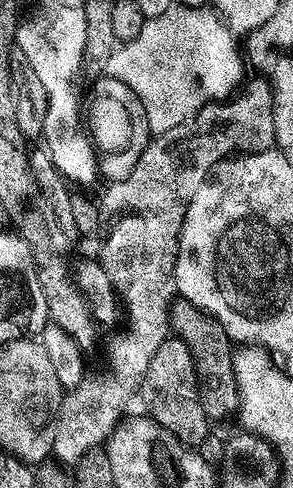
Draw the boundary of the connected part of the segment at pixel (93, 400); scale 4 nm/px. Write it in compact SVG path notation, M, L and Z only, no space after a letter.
M250 83L246 86L244 86L243 88L233 90L232 93L226 94L226 96L224 96L222 98L222 100L220 100L218 102L218 104L216 104L214 107L208 109L206 113L200 113L198 117L188 117L186 121L178 121L177 123L173 123L172 125L160 128L157 132L155 132L153 134L153 136L151 136L151 142L149 143L149 147L145 147L145 155L141 155L141 159L137 159L137 167L133 167L133 171L129 171L129 175L125 175L124 177L114 178L114 180L112 180L111 186L109 186L109 188L105 192L103 192L103 194L98 198L99 211L97 214L97 220L99 220L99 226L96 227L95 231L93 229L93 241L94 241L94 237L95 237L95 255L93 255L93 257L94 257L94 260L96 262L98 262L99 265L105 269L105 274L109 275L109 280L111 283L113 283L113 290L119 299L119 304L121 304L125 308L125 313L126 313L127 319L130 319L130 321L129 321L130 333L125 333L123 335L115 336L109 345L109 363L111 365L111 377L112 377L111 381L89 381L89 382L87 382L85 387L82 389L81 396L78 397L77 403L74 405L72 411L70 408L69 410L66 410L63 413L62 419L61 419L61 425L60 425L60 427L57 427L56 438L54 439L54 443L51 448L52 452L54 454L57 454L58 460L60 462L65 463L65 461L68 461L68 463L71 464L71 467L78 466L78 463L79 463L81 457L83 457L83 455L85 455L86 452L88 452L88 450L90 450L91 446L98 444L98 443L103 443L105 436L106 436L106 433L112 427L112 425L114 425L114 421L116 421L116 417L118 416L118 414L120 414L121 411L123 411L124 409L126 409L128 407L129 402L131 401L131 400L129 400L131 395L134 392L137 393L138 389L142 386L144 375L145 375L146 371L148 370L150 358L152 358L154 351L158 348L158 346L160 344L162 344L162 340L164 340L165 338L167 338L171 335L171 332L169 329L170 305L172 303L172 299L177 295L177 289L175 289L175 281L178 282L180 280L179 264L181 263L181 243L185 239L185 223L189 219L189 211L193 211L193 203L197 203L197 195L205 187L205 183L207 182L207 180L209 180L210 177L215 174L215 170L218 169L219 166L223 164L223 162L229 161L233 157L238 157L240 153L255 153L256 151L258 151L258 149L270 149L270 148L272 148L272 146L274 146L276 144L275 132L273 131L273 107L271 106L271 91L266 84L263 84L263 83L261 83L261 85L257 85L257 84L259 84L259 83Z

